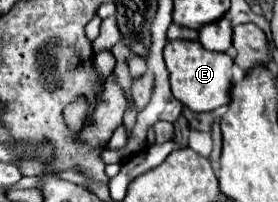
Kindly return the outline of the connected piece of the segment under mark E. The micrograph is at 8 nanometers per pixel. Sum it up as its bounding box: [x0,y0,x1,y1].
[164,41,232,113]

